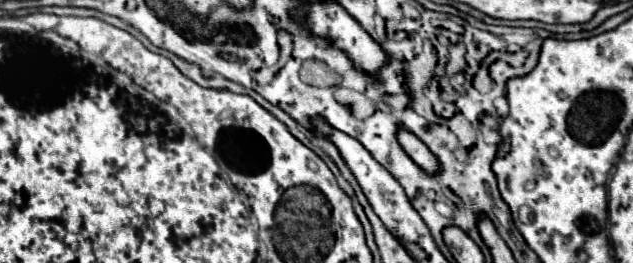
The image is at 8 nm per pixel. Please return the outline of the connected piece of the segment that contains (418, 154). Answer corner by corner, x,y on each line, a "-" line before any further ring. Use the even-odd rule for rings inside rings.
401,129
397,133
397,139
401,143
401,147
405,149
405,153
429,175
437,175
437,171
441,171
441,167
437,167
437,157
427,149
427,145
423,141
419,141
413,133

